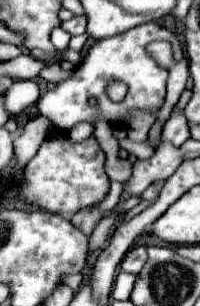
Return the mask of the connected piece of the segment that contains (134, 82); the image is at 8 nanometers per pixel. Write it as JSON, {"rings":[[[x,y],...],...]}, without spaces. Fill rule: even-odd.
{"rings":[[[156,22],[150,24],[140,24],[134,26],[132,30],[126,30],[124,34],[116,34],[112,38],[104,38],[98,40],[86,54],[86,58],[82,60],[82,64],[76,66],[74,76],[66,82],[60,82],[58,86],[54,86],[52,90],[48,90],[40,100],[38,100],[38,110],[42,116],[46,116],[48,120],[52,120],[60,130],[70,130],[74,124],[78,122],[92,122],[98,116],[104,116],[108,122],[126,122],[126,116],[130,110],[140,108],[140,110],[156,110],[164,104],[164,94],[166,94],[166,80],[168,80],[168,70],[158,66],[158,62],[146,52],[146,46],[150,42],[156,40],[166,40],[172,44],[172,56],[174,60],[182,60],[184,52],[182,52],[182,44],[178,42],[178,38],[162,28]],[[118,78],[122,82],[128,84],[128,94],[122,102],[112,102],[106,96],[106,84]],[[96,96],[98,106],[92,108],[88,104],[88,98]]]}

